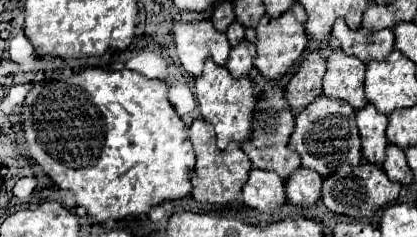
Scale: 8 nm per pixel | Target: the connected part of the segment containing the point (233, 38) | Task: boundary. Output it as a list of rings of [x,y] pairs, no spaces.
[[[232,22],[232,26],[228,28],[226,36],[228,36],[232,46],[238,46],[238,42],[242,42],[242,38],[244,38],[244,26],[238,24],[238,22]]]

